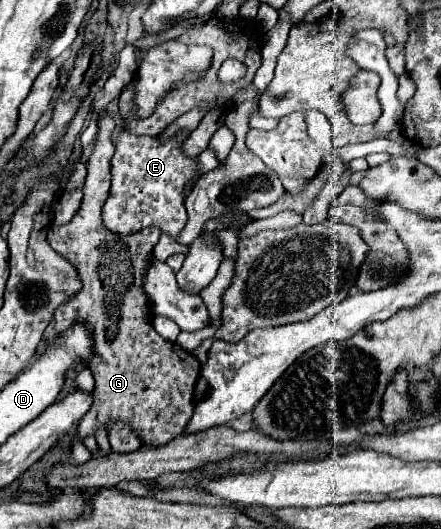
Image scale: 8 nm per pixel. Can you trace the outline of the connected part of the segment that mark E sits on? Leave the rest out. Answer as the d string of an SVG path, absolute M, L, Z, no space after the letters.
M128 131L120 133L112 157L112 187L102 207L102 221L108 231L128 235L156 225L172 239L180 235L188 221L182 189L186 181L200 177L196 159L186 159L180 151L180 139L184 135L188 133L182 131L168 143L160 143L156 137L136 137Z

